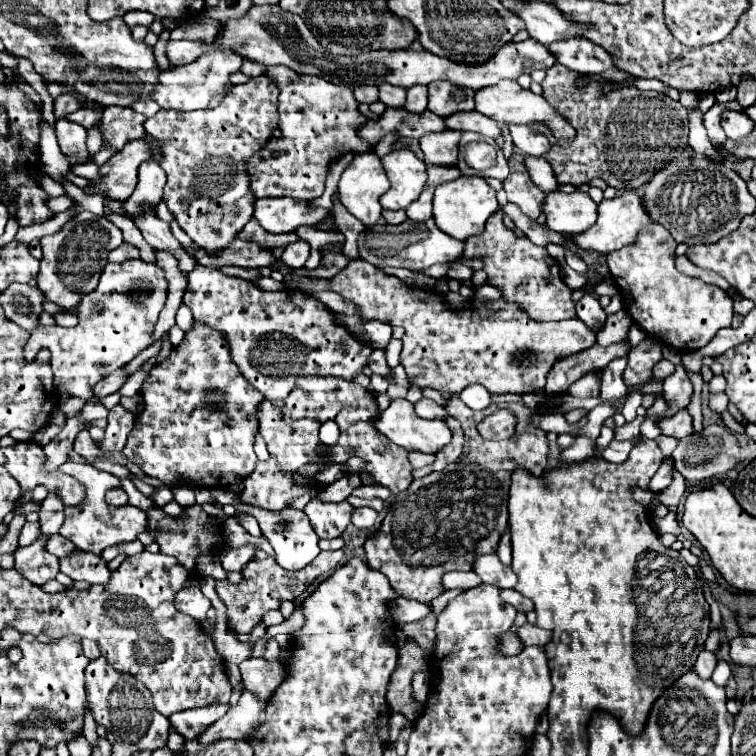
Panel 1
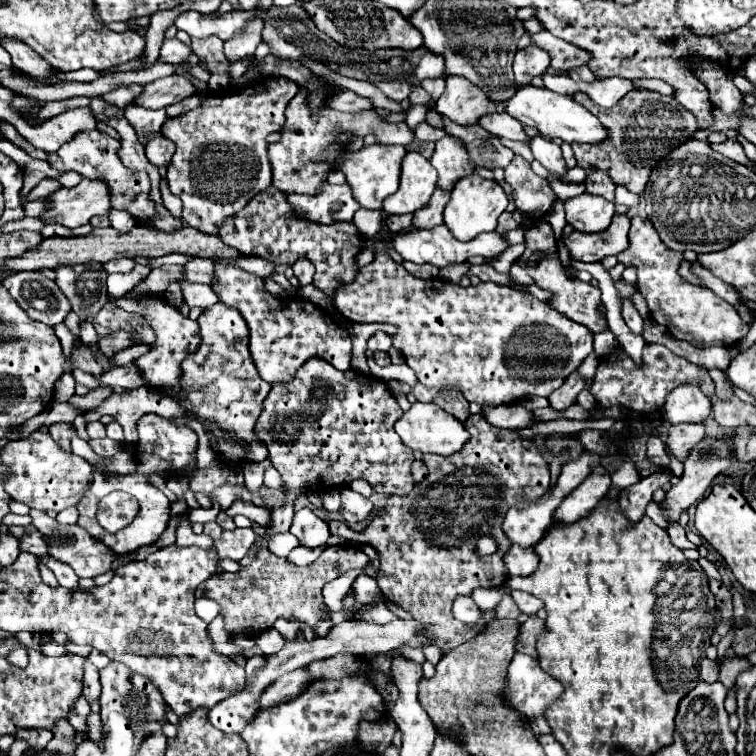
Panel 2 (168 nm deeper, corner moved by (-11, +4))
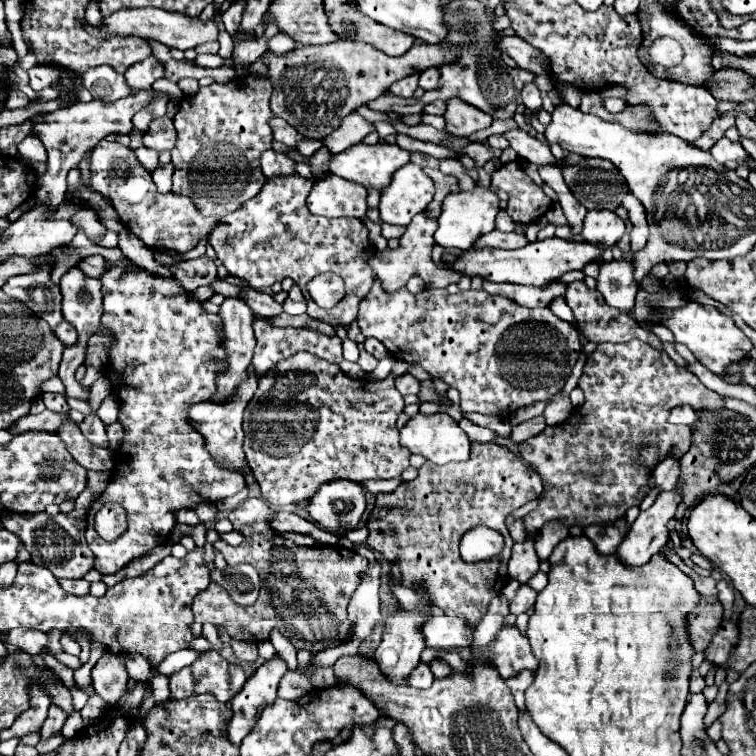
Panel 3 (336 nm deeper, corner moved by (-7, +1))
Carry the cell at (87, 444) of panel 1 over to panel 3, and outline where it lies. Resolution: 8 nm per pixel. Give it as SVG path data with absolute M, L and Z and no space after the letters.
M95 412L87 414L85 420L79 424L79 428L81 428L83 436L85 436L91 444L95 444L95 446L99 446L99 448L107 448L107 446L109 446L109 438L107 438L107 434L105 434L105 424L101 422L101 418L99 418Z

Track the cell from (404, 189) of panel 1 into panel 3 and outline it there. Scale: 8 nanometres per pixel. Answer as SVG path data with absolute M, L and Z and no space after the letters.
M411 162L405 164L381 192L381 222L407 226L415 214L427 208L427 204L433 200L433 192L433 182L423 168Z

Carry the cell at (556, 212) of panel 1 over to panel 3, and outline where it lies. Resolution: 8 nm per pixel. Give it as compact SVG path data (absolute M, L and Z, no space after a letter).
M593 210L593 212L587 212L581 234L589 244L595 244L607 250L607 248L613 248L623 238L625 222L615 212Z

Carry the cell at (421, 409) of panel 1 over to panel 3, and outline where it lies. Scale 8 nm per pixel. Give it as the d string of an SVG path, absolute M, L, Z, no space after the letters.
M403 374L395 380L395 388L401 392L401 394L417 394L419 392L419 380L411 374Z

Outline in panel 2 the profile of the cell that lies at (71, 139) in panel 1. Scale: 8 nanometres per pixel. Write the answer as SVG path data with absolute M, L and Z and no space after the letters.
M91 129L91 131L77 133L67 145L61 145L55 153L49 153L47 161L59 171L77 171L77 173L81 173L83 177L89 177L89 179L105 179L109 189L111 189L111 207L131 213L139 221L139 225L155 227L155 229L161 229L161 231L181 229L183 223L179 219L175 219L165 207L155 207L147 199L149 187L151 187L147 175L127 169L121 163L121 159L117 157L117 149L119 149L117 139L101 133L99 129Z

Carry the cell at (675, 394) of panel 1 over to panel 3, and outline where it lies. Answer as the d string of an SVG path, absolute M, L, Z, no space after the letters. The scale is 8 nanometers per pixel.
M677 406L671 410L671 416L669 416L669 422L673 422L673 424L691 426L691 424L695 424L695 420L697 420L697 414L691 406Z

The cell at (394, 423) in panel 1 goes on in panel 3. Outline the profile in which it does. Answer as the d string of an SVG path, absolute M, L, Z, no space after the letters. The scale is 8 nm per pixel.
M437 412L433 416L423 416L423 414L413 416L405 424L405 428L401 430L401 444L405 448L409 448L413 454L421 454L421 456L425 456L427 460L431 460L435 464L463 462L463 460L469 458L469 448L471 448L471 442L467 438L467 434L459 428L457 420L453 420L445 412Z

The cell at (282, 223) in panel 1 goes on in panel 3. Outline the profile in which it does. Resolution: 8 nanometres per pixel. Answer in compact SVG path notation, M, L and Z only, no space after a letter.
M329 174L313 186L307 198L307 208L311 214L325 218L363 218L367 212L367 188Z

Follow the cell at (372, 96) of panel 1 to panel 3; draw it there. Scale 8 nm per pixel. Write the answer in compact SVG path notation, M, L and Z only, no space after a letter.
M413 74L413 76L407 76L407 78L403 78L403 80L399 80L399 82L395 82L391 88L389 88L389 92L391 94L395 94L395 96L403 96L403 98L409 98L409 96L413 96L413 92L417 90L417 80L419 80L419 76L417 74Z

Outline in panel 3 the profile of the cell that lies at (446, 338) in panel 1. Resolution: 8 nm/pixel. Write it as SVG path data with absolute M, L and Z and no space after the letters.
M377 280L371 294L359 304L359 328L367 338L377 338L393 358L409 364L421 364L431 376L445 380L461 394L459 408L463 412L479 412L503 416L533 402L553 398L561 388L561 380L569 378L579 356L579 334L569 324L559 320L549 308L535 308L523 314L523 306L505 296L491 296L485 290L467 290L449 294L447 290L427 288L413 296L407 288L387 294Z

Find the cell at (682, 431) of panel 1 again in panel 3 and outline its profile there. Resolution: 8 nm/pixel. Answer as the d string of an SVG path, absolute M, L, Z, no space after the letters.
M665 458L653 470L653 478L655 478L655 488L659 492L673 490L675 488L675 482L679 478L679 460L677 458Z

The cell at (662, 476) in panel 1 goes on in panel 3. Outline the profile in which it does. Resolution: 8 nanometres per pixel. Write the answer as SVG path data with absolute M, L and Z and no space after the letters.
M625 518L619 520L613 526L597 526L595 524L595 526L585 526L583 528L583 536L587 536L595 544L597 552L599 554L605 554L605 556L615 554L615 550L619 546L619 542L623 540L625 532L627 532Z

